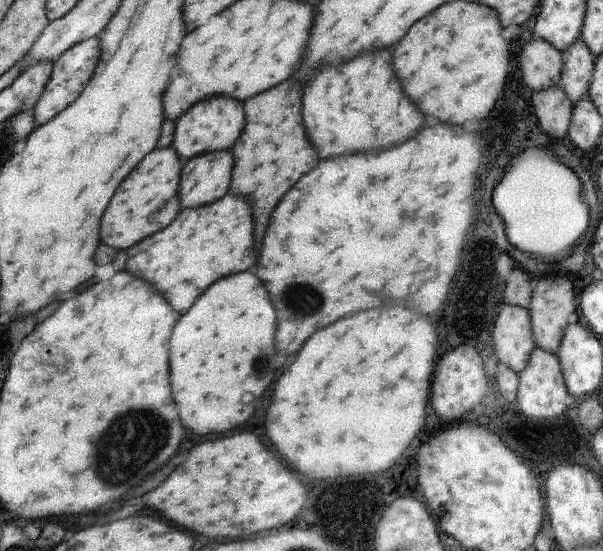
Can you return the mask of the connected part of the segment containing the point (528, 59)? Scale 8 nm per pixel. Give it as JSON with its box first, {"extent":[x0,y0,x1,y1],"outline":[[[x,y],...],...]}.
{"extent":[519,37,562,92],"outline":[[[532,37],[520,47],[519,68],[522,82],[532,92],[557,86],[562,68],[561,53],[550,44]]]}

